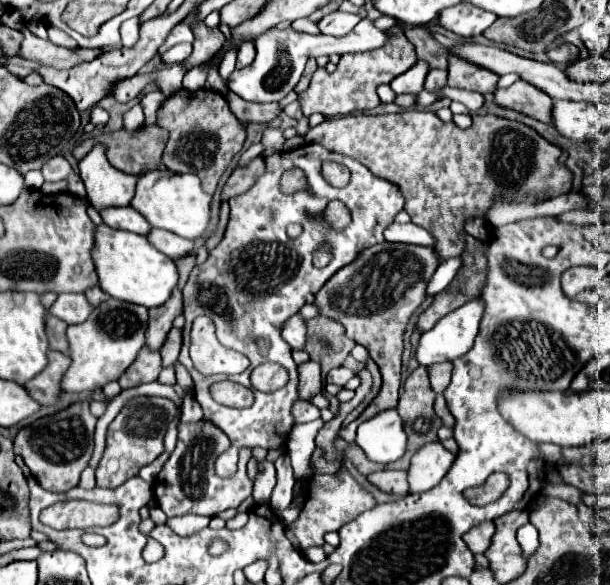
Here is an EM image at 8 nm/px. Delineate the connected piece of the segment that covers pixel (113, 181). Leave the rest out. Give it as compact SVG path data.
M102 143L90 149L90 153L78 163L78 169L88 199L96 211L106 207L126 207L130 203L138 175L118 173L118 169L108 163L106 147Z

